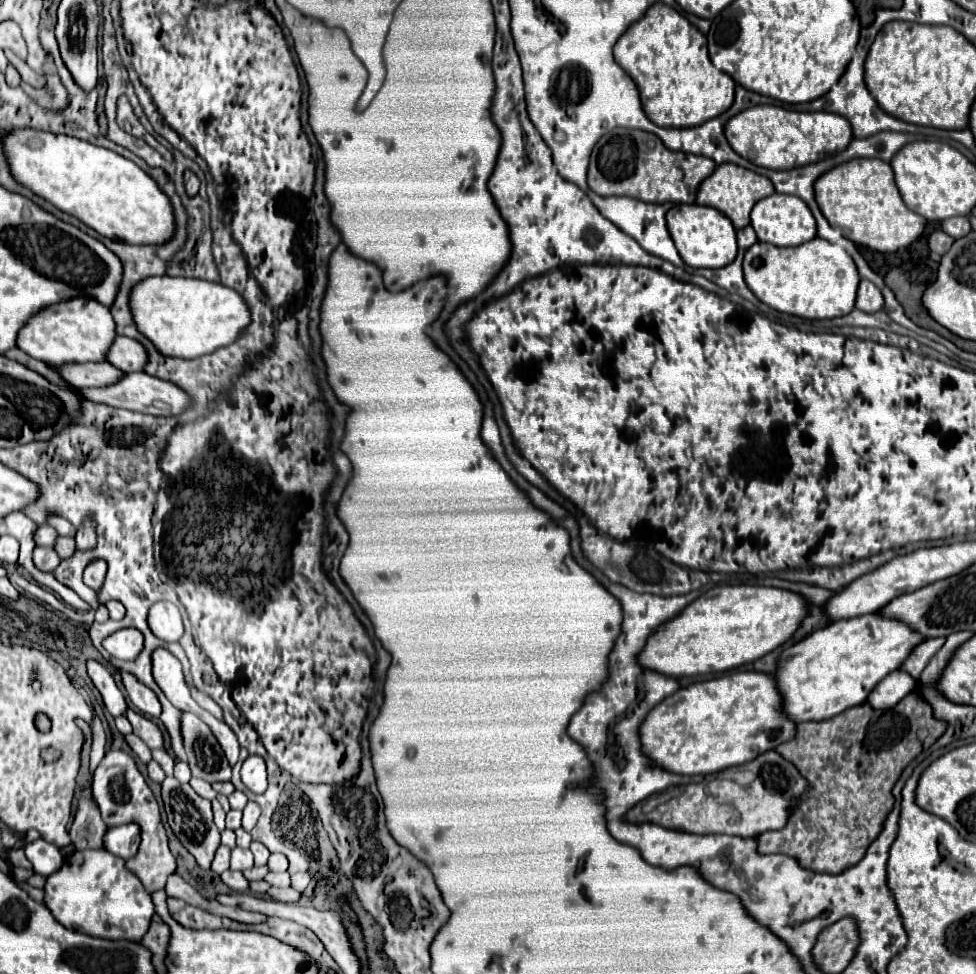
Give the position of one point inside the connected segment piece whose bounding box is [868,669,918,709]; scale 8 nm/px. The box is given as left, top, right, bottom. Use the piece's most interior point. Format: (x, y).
(893, 688)

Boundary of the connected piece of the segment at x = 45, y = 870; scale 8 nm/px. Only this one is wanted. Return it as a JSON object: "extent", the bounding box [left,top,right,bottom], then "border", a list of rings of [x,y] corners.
{"extent":[24,839,64,877],"border":[[[38,839],[34,843],[28,843],[24,847],[24,851],[26,851],[28,861],[34,867],[34,873],[44,875],[44,877],[48,877],[50,873],[58,871],[62,867],[62,863],[64,863],[64,857],[60,855],[60,849],[58,847],[52,847],[44,839]]]}

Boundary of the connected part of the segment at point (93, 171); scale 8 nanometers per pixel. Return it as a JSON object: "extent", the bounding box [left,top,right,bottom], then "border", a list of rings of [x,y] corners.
{"extent":[2,129,176,245],"border":[[[36,129],[8,131],[2,143],[16,181],[20,181],[24,187],[44,197],[46,201],[54,203],[60,211],[78,217],[88,227],[96,229],[100,235],[110,239],[120,239],[124,243],[136,243],[136,245],[168,243],[174,237],[176,219],[174,219],[174,207],[170,203],[170,197],[158,187],[158,183],[146,171],[142,171],[136,163],[120,157],[118,153],[92,145],[88,141],[80,141],[76,137],[54,135]]]}

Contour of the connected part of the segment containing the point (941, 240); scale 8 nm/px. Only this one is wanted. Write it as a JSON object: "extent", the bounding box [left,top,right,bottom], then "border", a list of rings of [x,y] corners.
{"extent":[928,231,954,255],"border":[[[934,231],[934,233],[930,235],[930,239],[928,239],[930,249],[932,249],[934,253],[938,253],[938,255],[944,255],[944,251],[948,251],[948,247],[952,247],[952,243],[954,243],[954,237],[946,235],[944,231]]]}

